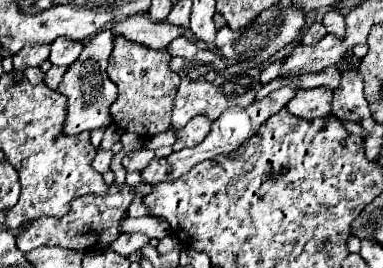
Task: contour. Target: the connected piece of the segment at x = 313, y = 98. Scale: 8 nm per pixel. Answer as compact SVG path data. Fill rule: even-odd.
M325 87L305 89L305 91L299 91L297 97L293 97L287 103L287 111L299 115L301 119L323 117L331 111L331 97L333 97L333 91Z

